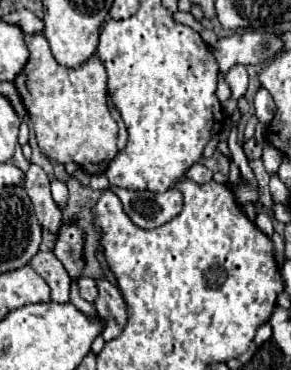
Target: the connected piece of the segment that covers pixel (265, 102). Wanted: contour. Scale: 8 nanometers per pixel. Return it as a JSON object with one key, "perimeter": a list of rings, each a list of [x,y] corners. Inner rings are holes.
{"perimeter":[[[259,89],[257,95],[255,95],[255,113],[257,113],[257,119],[261,123],[269,123],[275,115],[275,103],[273,103],[273,97],[269,95],[267,89]]]}

